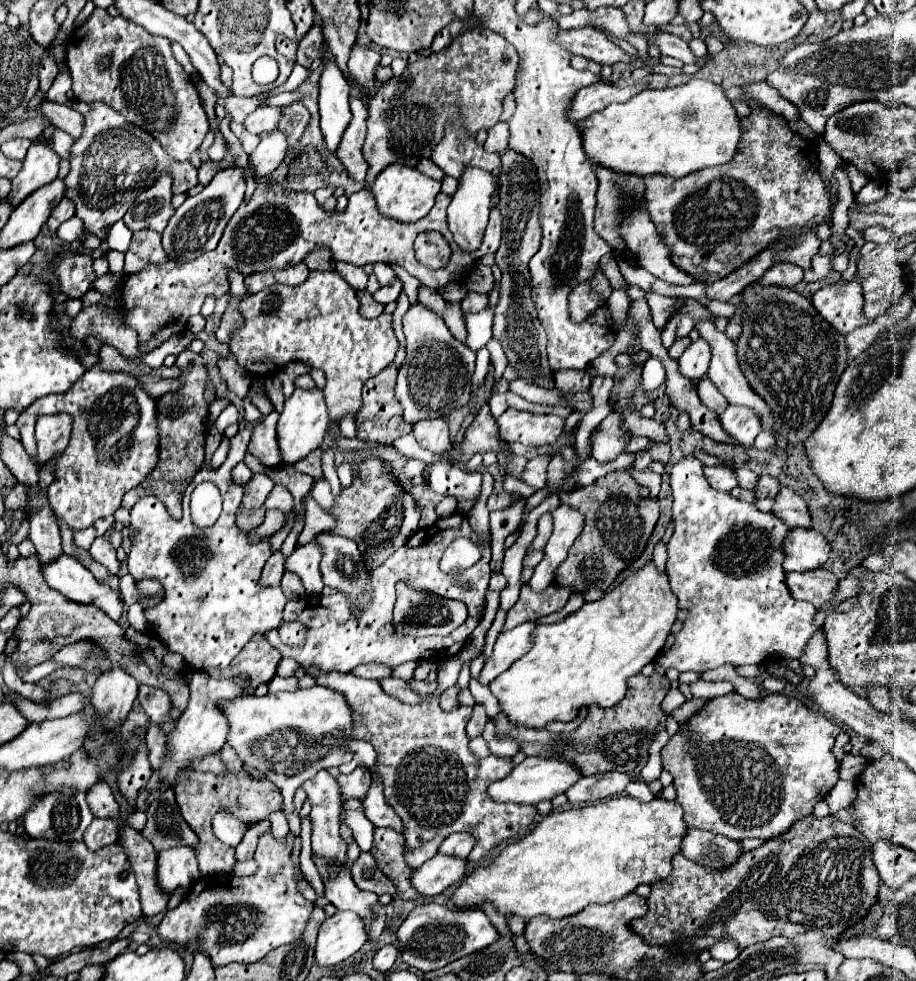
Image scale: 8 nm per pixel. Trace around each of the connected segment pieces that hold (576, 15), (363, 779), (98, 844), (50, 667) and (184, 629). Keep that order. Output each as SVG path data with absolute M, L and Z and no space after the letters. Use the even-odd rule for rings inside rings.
M601 6L597 10L575 10L569 16L559 16L555 20L561 28L569 30L569 28L583 28L583 26L591 26L591 28L599 28L605 30L609 36L615 38L625 38L629 34L635 34L621 8L613 8L613 6Z
M359 766L347 776L337 776L337 782L341 786L341 798L343 800L365 800L365 792L369 790L371 784L371 774L367 768Z
M93 820L83 834L83 842L91 852L97 852L117 842L117 824L113 820Z
M43 662L39 666L33 666L33 668L17 668L17 674L23 682L39 682L41 678L45 678L47 674L51 674L53 670L61 668L61 664L55 664L55 662Z
M249 428L239 430L231 438L231 448L229 448L227 460L217 470L195 474L193 482L187 486L185 496L183 496L183 518L181 520L173 520L167 514L165 506L155 496L145 496L131 508L131 528L133 528L135 536L133 536L131 550L127 556L129 574L133 578L157 578L165 588L165 598L159 604L143 610L145 620L147 620L151 632L159 640L163 640L171 652L181 654L185 658L185 662L197 670L205 670L209 666L225 668L239 654L239 650L249 642L249 638L257 632L265 634L267 630L277 630L281 642L289 644L293 648L299 648L307 636L307 626L303 626L301 622L283 622L283 606L287 603L287 599L281 586L261 586L259 584L263 564L273 554L271 538L261 538L261 540L253 542L253 540L249 540L249 532L241 530L235 524L235 512L237 512L237 506L241 504L245 486L237 484L233 480L231 472L243 460L247 444L249 444L249 436L251 436ZM205 480L215 482L215 486L221 490L223 512L211 528L197 528L189 514L189 498L191 498L193 488Z

